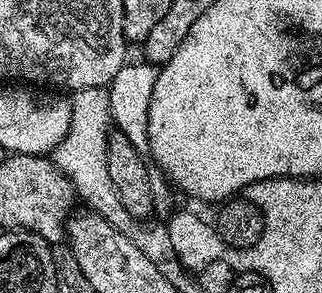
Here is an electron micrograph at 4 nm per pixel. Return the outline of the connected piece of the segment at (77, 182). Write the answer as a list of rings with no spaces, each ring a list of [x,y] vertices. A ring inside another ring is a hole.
[[[100,86],[83,88],[72,95],[71,101],[72,126],[55,149],[55,158],[60,163],[61,171],[69,177],[69,183],[74,186],[76,193],[80,197],[82,194],[89,201],[88,209],[103,216],[115,228],[119,228],[119,232],[123,232],[123,236],[127,236],[127,240],[131,240],[131,244],[135,244],[135,248],[139,248],[139,252],[143,252],[147,260],[158,264],[176,263],[178,245],[174,235],[169,235],[165,224],[147,226],[149,224],[146,221],[133,218],[131,212],[123,208],[119,192],[115,192],[115,183],[111,181],[111,172],[107,170],[107,144],[111,133],[108,89]],[[72,158],[73,162],[69,162]]]

